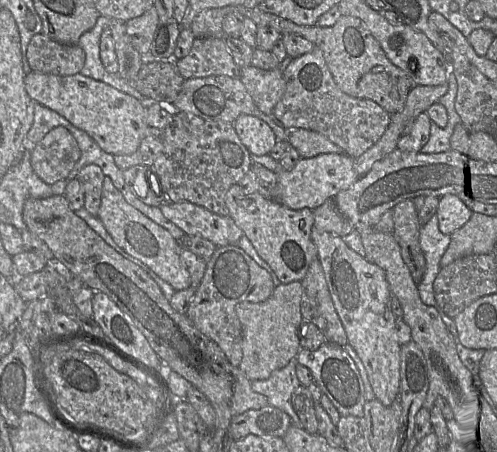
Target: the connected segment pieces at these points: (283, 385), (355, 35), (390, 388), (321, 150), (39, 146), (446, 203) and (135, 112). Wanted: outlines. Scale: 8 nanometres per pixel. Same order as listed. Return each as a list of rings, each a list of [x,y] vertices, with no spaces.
[[[292,359],[284,368],[274,371],[269,378],[251,381],[251,389],[264,395],[269,405],[284,411],[291,418],[291,424],[302,429],[291,404],[291,396],[300,385],[296,376],[296,364],[297,361]]]
[[[227,6],[201,12],[192,22],[190,29],[194,38],[222,36],[222,23],[226,16],[235,15],[251,19],[257,27],[270,27],[281,35],[300,36],[319,48],[334,82],[346,95],[375,102],[388,114],[401,111],[413,81],[406,73],[393,65],[364,23],[352,16],[341,16],[331,27],[299,26],[276,15],[241,6]]]
[[[317,228],[311,230],[326,283],[347,343],[361,360],[375,398],[389,406],[400,394],[400,347],[394,334],[396,316],[390,307],[391,292],[384,271],[351,250],[339,237]]]
[[[290,128],[287,131],[287,141],[301,158],[311,158],[326,153],[344,153],[325,136],[311,130]]]
[[[65,127],[49,131],[44,138],[31,145],[31,165],[36,175],[50,186],[67,180],[81,157],[78,142]]]
[[[447,194],[439,198],[435,213],[440,232],[451,236],[470,219],[472,212],[456,195]]]
[[[31,71],[25,75],[30,98],[54,110],[76,128],[86,132],[106,153],[130,155],[137,151],[149,128],[146,107],[136,98],[81,73],[59,76]]]

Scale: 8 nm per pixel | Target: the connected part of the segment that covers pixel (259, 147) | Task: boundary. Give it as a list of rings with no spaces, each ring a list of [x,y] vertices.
[[[240,115],[233,126],[242,144],[255,156],[268,154],[277,142],[271,127],[253,115]]]

